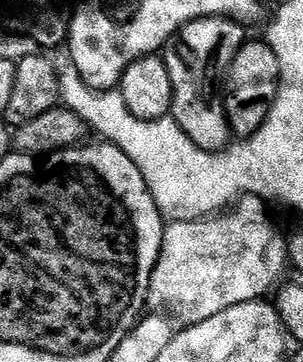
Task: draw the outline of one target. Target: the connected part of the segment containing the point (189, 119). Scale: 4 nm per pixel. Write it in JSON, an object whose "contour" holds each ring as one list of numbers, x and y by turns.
{"contour":[[203,17,190,22,178,34,180,57,184,60,184,85,182,81,174,109,177,114,180,112,184,116,184,131,199,149,219,151,227,149,230,144,228,136,233,136,234,130,228,120,230,93,225,85,240,48,246,44,244,29,241,22,226,17]]}

